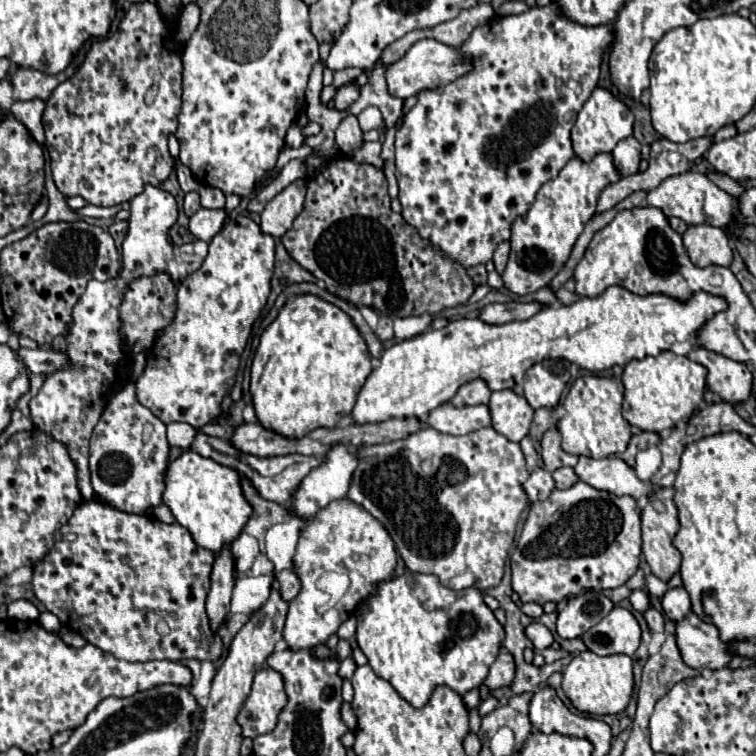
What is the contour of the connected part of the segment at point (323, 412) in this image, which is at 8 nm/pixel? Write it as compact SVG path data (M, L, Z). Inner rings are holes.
M300 294L294 298L294 302L282 306L274 322L260 336L250 380L256 416L264 428L282 432L282 436L306 436L306 432L322 426L334 428L348 412L352 412L356 396L370 372L370 352L352 318L320 296Z

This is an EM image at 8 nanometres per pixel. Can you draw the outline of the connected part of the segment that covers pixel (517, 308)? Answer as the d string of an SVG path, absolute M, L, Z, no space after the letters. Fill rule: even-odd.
M506 302L506 304L488 304L480 318L488 324L506 324L514 320L528 320L538 310L542 310L544 304L540 302Z

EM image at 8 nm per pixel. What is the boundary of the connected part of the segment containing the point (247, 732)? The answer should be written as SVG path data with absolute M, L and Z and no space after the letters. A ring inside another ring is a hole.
M270 666L260 668L256 672L252 692L244 700L242 710L236 718L242 728L242 736L256 738L260 734L272 732L286 702L288 696L284 692L282 674L278 674Z

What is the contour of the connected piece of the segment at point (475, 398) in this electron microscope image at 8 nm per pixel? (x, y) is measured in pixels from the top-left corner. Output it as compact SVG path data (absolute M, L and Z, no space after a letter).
M476 378L472 382L466 382L458 388L456 396L452 398L452 404L456 406L472 406L472 404L488 404L490 400L490 388L482 378Z

